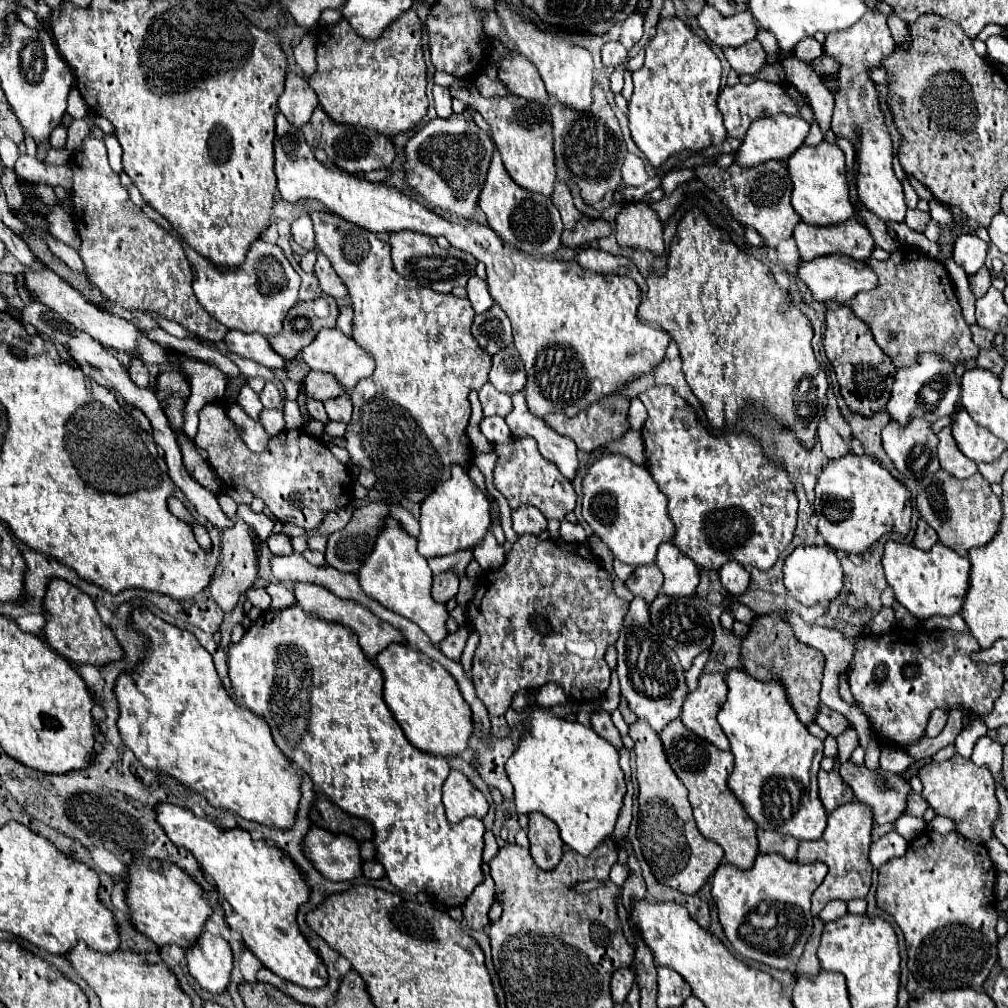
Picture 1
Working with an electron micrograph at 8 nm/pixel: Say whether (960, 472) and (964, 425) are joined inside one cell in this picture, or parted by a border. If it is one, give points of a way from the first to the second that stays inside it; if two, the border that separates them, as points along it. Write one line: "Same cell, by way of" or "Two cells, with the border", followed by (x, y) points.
Two cells, with the border (951, 425), (952, 435), (960, 451), (969, 460), (975, 461), (977, 464)

